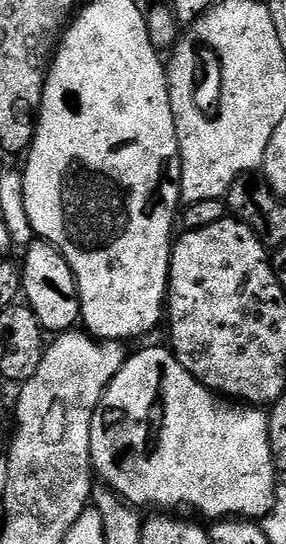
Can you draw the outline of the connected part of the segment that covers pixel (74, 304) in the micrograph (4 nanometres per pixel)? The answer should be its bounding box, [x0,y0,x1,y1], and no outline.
[23,241,81,333]

